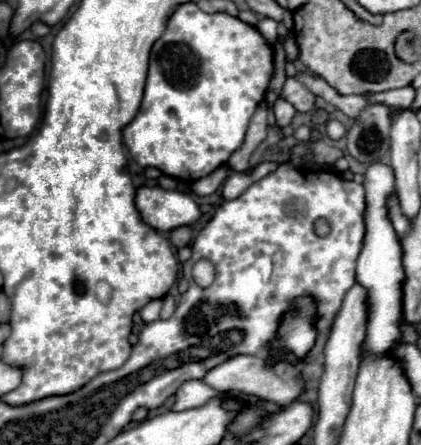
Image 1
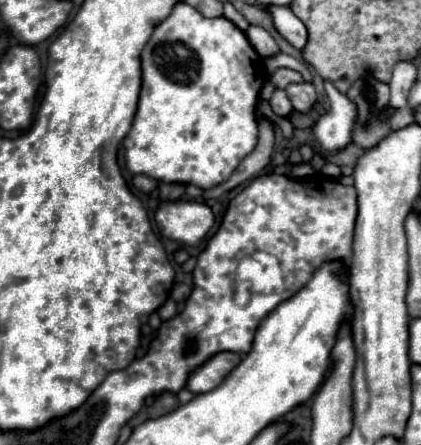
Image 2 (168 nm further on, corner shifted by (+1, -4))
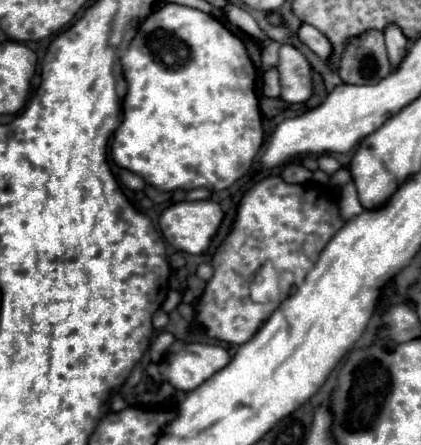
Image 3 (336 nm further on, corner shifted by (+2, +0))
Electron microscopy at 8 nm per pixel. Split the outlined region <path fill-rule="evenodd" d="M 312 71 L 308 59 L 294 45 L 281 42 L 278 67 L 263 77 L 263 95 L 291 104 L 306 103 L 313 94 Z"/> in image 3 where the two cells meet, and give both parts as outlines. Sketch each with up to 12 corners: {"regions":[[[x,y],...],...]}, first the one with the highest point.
{"regions":[[[281,42],[280,99],[306,103],[313,69],[301,50]],[[277,67],[263,77],[263,95],[280,99],[282,87]]]}

